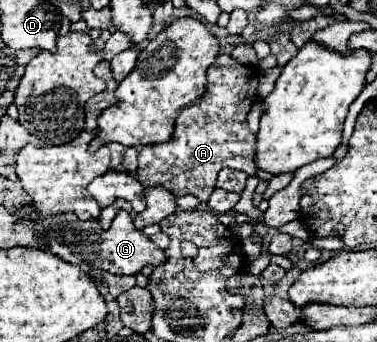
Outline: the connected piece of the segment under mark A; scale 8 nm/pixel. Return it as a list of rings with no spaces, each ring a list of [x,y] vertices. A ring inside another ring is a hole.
[[[218,55],[214,65],[206,71],[206,77],[206,93],[178,115],[172,139],[168,143],[140,147],[136,177],[144,187],[160,185],[176,197],[190,193],[200,201],[206,201],[214,191],[216,175],[222,169],[240,169],[248,175],[256,175],[256,137],[248,129],[246,115],[256,101],[260,71],[256,67],[240,65],[232,55]]]

